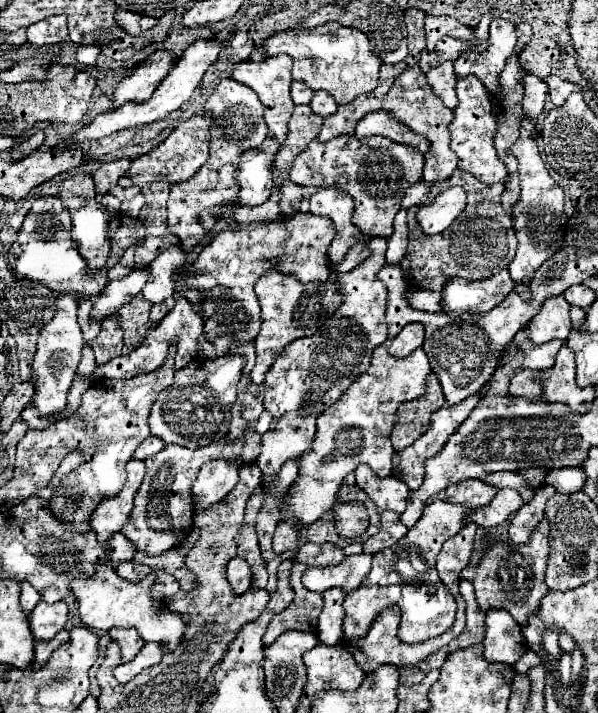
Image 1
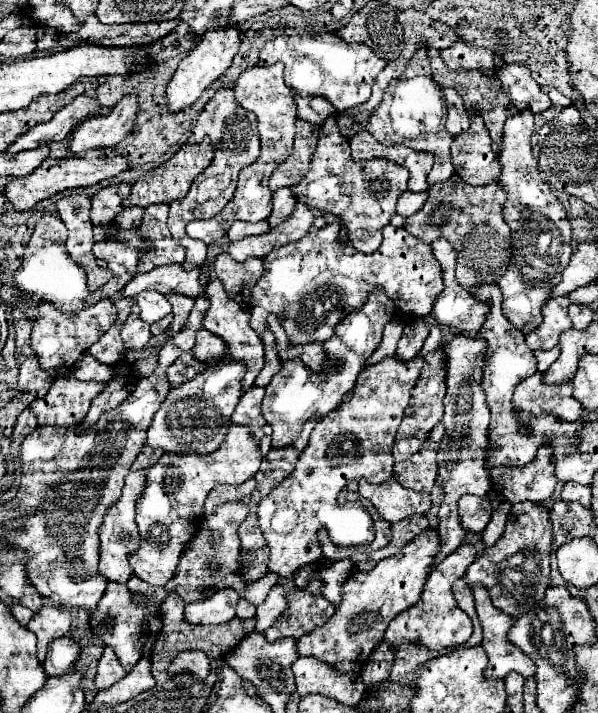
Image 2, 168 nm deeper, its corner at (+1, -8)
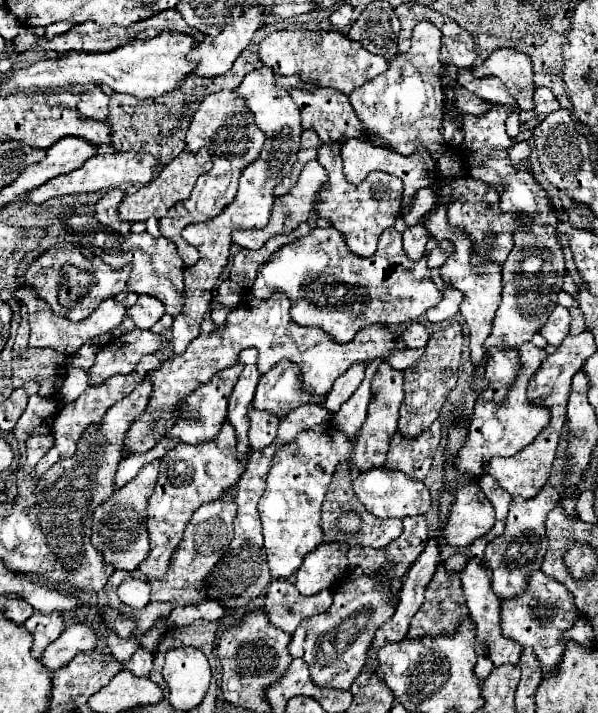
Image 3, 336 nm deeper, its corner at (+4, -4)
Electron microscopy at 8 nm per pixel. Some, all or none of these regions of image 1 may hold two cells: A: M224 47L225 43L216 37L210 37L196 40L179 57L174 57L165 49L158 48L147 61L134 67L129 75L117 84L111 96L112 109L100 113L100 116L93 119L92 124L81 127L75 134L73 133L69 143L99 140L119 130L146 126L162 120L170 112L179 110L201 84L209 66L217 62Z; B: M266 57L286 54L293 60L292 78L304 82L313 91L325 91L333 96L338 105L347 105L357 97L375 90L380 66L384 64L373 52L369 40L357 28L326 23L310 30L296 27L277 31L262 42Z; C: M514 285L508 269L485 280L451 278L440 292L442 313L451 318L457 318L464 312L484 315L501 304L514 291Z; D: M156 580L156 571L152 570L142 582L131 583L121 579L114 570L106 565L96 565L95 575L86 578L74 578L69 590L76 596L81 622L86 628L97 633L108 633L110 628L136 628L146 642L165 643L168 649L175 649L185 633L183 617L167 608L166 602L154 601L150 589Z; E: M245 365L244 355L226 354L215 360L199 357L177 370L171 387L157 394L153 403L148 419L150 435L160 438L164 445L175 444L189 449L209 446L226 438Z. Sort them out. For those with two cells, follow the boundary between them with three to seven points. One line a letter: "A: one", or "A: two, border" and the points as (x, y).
A: two, border (176, 57), (148, 99), (142, 102), (128, 101), (122, 106), (112, 109)
B: one
C: one
D: one
E: one

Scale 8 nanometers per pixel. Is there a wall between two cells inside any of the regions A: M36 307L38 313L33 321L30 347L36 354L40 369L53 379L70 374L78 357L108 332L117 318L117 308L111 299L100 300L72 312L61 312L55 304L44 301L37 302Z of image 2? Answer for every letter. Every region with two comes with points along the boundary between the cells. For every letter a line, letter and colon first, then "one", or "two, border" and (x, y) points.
A: one

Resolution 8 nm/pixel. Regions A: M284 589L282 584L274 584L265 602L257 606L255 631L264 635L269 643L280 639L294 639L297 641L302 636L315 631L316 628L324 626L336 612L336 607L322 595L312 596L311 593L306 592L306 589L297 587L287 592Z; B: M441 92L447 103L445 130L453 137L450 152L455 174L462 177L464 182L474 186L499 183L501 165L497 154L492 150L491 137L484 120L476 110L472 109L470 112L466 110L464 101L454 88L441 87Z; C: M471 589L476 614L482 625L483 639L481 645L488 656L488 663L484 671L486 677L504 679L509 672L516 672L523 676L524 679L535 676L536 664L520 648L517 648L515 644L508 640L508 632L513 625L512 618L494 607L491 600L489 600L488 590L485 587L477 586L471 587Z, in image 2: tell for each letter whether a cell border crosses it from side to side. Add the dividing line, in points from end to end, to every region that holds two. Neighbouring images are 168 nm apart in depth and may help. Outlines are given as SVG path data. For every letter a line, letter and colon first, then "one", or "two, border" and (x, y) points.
A: two, border (286, 592), (287, 607), (284, 613), (262, 634)
B: two, border (470, 112), (468, 114), (470, 121), (467, 129), (453, 137)
C: one

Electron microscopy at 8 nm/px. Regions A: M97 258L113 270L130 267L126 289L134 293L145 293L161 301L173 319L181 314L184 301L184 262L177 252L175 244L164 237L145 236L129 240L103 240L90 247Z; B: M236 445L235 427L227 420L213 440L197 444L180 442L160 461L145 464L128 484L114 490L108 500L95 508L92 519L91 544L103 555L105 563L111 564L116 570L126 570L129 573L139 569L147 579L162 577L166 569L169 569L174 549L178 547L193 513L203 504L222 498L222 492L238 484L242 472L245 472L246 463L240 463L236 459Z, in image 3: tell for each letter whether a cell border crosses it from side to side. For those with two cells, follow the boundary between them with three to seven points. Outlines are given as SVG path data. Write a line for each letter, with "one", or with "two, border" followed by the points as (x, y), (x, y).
A: one
B: two, border (160, 461), (146, 510), (150, 549), (138, 568)

